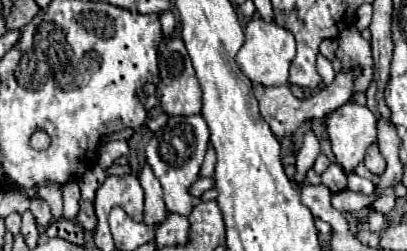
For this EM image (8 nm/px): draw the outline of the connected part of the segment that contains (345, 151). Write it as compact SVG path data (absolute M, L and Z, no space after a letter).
M348 103L334 111L328 119L326 131L332 143L336 161L344 167L346 173L352 173L358 163L364 161L366 149L374 145L378 119L368 107Z

